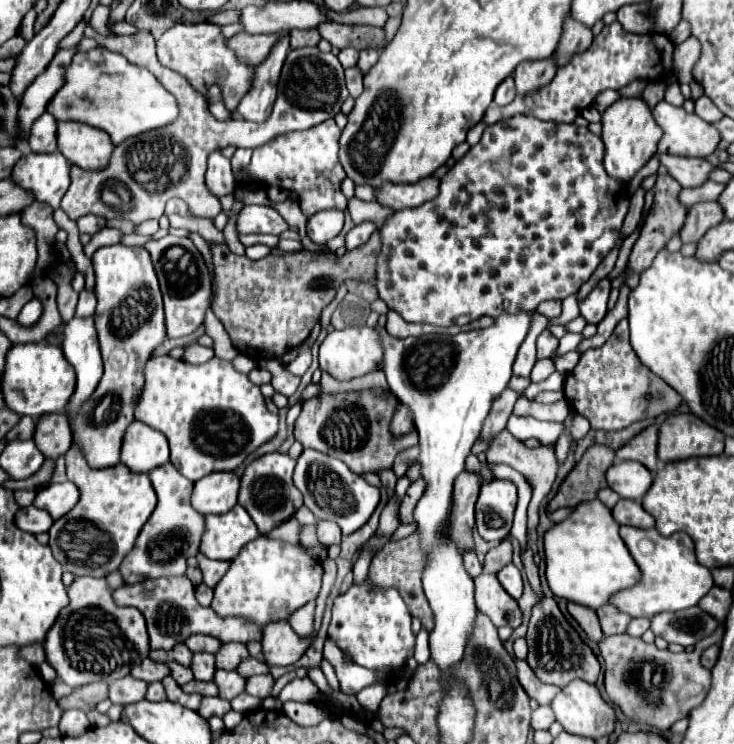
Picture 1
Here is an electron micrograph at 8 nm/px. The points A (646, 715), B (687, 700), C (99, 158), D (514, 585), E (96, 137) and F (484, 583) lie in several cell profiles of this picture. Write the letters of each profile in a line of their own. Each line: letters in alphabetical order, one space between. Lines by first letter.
A B
C E
D
F

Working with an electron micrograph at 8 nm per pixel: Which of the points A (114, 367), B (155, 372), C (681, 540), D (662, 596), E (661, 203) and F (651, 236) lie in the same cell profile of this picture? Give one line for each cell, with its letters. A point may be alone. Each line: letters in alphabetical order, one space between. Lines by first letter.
A
B
C D
E F

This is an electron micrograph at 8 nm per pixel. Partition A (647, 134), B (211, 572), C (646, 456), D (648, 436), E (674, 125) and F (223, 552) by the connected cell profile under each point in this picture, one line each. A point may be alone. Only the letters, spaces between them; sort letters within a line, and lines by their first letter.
A
B
C D
E
F

